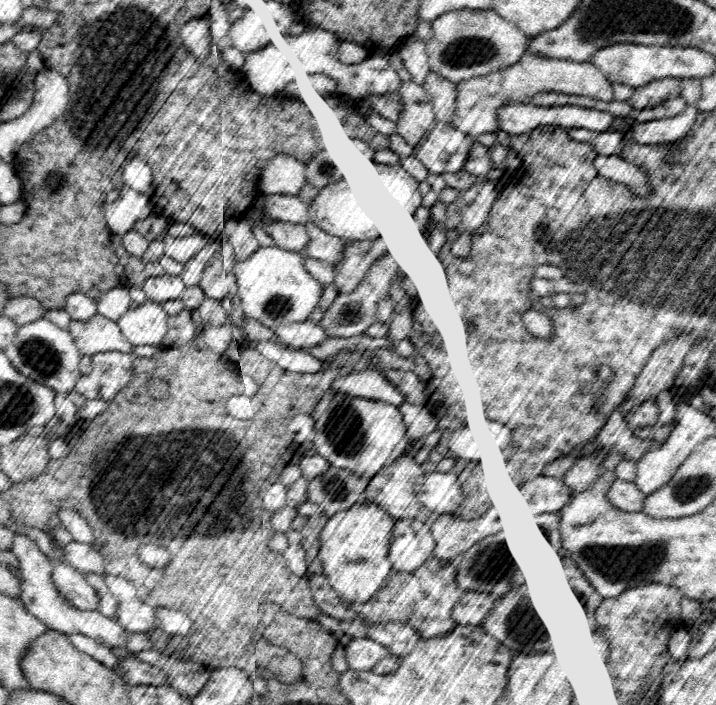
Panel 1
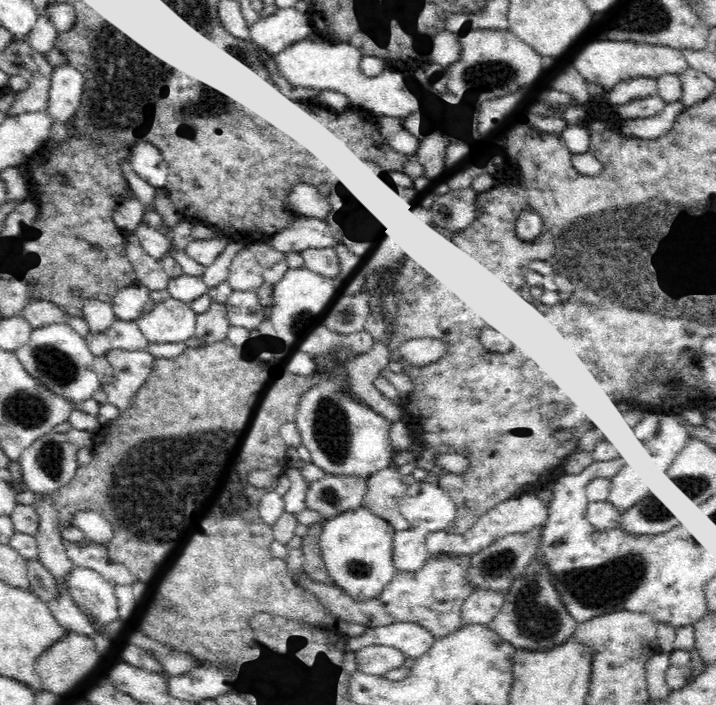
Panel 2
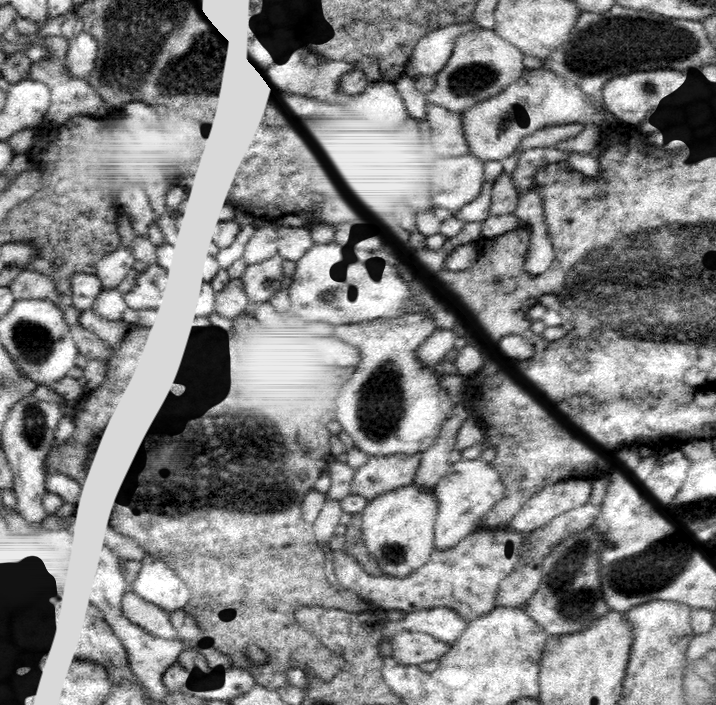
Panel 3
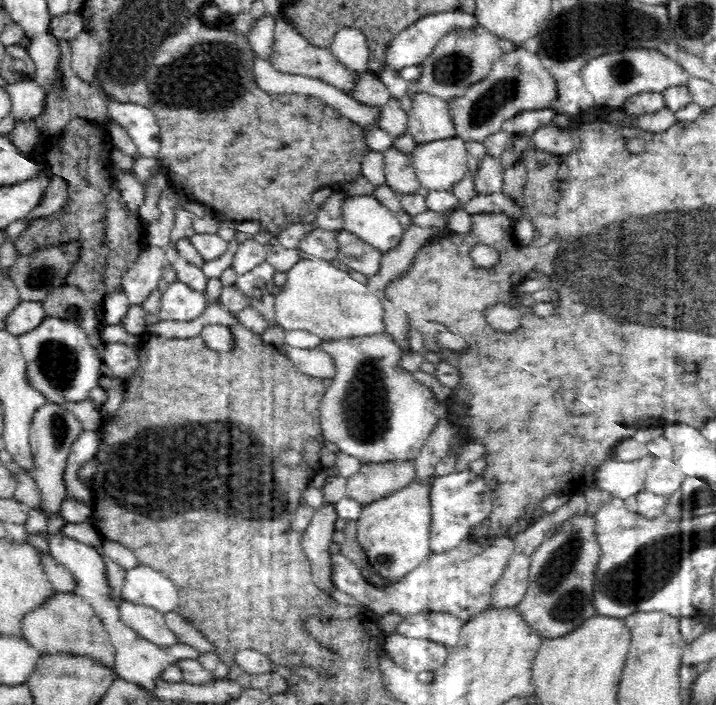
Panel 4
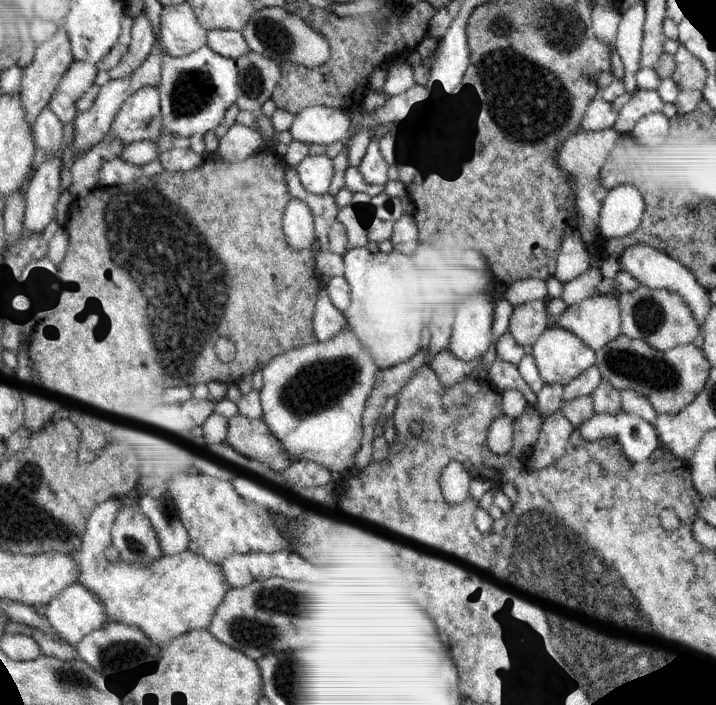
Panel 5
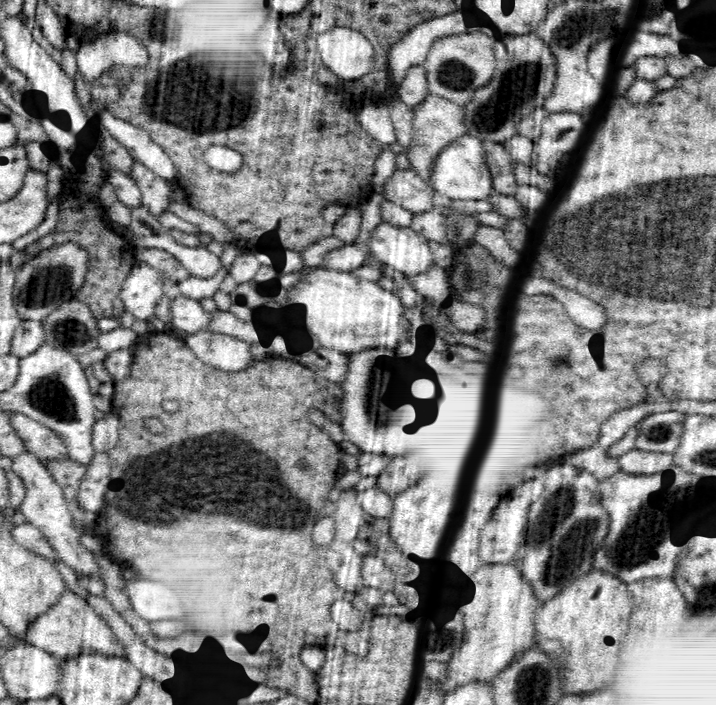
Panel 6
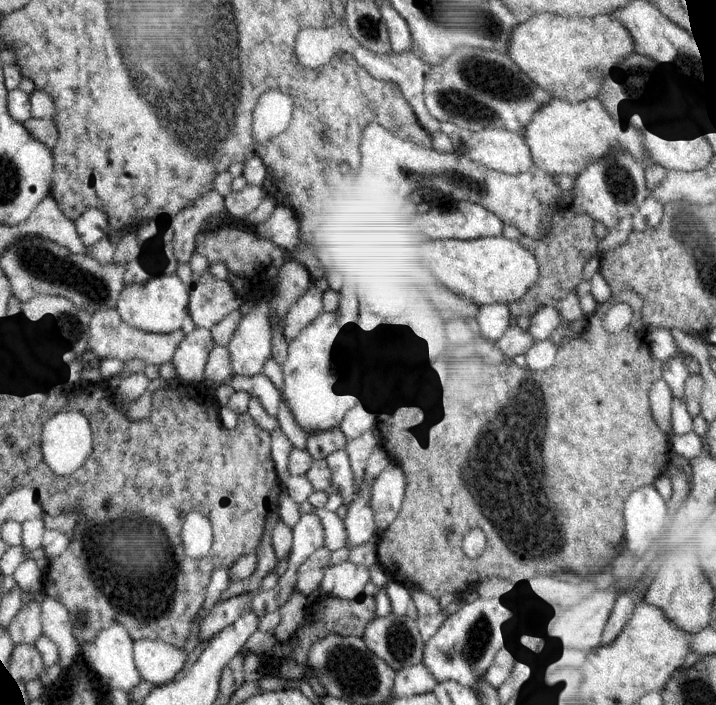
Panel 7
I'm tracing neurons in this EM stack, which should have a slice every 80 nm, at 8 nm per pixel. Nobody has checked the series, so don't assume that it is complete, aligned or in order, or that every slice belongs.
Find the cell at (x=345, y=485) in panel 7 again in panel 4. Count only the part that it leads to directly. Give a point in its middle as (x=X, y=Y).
(x=335, y=304)

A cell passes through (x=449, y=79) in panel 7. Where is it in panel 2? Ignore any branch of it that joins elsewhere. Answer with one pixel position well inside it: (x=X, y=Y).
(x=535, y=618)

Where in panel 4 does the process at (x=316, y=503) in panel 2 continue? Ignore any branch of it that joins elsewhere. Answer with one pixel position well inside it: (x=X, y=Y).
(x=375, y=480)

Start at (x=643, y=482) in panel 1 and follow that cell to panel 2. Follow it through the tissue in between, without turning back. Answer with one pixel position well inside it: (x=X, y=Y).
(x=633, y=483)

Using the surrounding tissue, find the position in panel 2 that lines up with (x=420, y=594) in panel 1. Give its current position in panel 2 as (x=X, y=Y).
(x=425, y=601)

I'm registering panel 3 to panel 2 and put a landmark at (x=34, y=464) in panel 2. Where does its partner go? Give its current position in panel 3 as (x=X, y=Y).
(x=13, y=435)

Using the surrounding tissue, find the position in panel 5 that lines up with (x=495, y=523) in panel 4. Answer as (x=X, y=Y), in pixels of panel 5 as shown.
(x=282, y=525)

